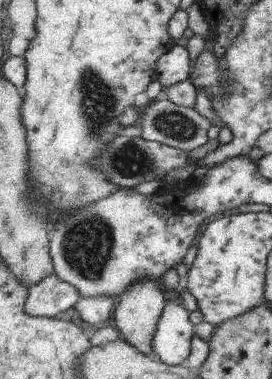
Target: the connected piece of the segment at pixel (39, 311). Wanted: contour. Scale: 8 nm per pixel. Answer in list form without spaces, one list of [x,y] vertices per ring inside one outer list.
[[[54,274],[30,290],[26,311],[32,317],[56,317],[81,301],[78,287],[62,281]]]

